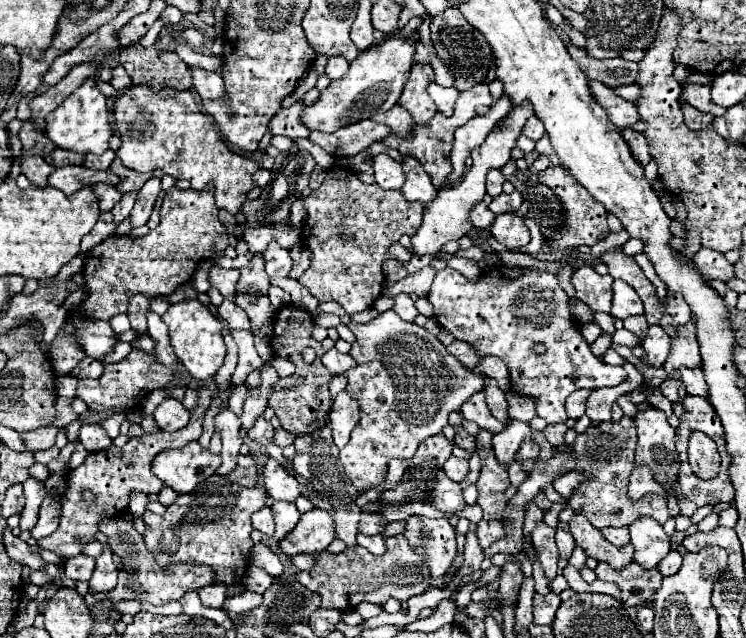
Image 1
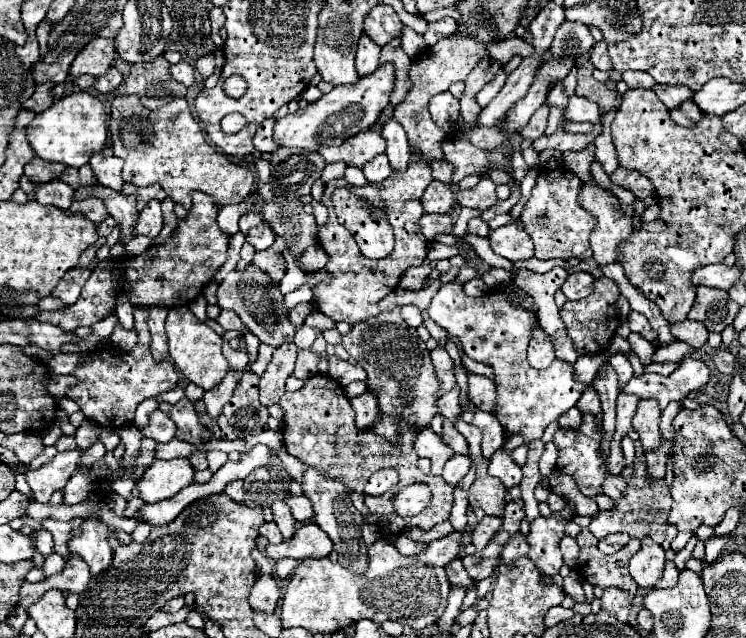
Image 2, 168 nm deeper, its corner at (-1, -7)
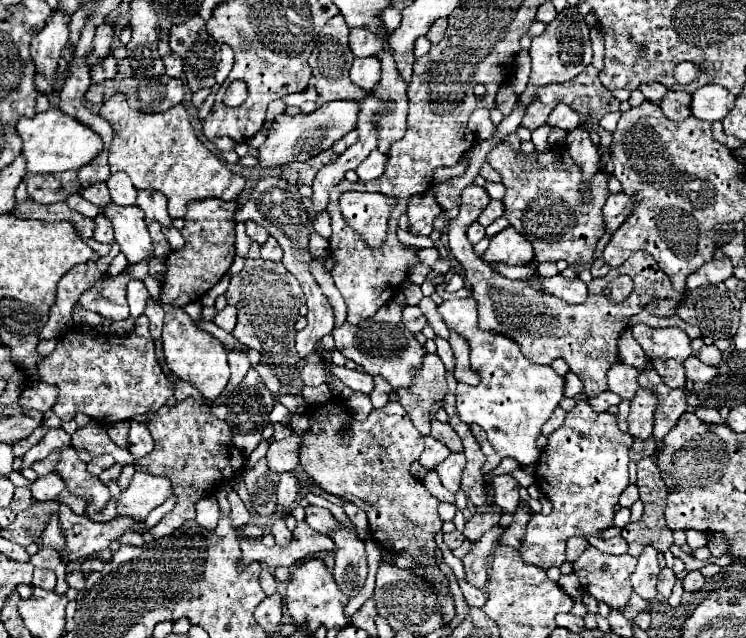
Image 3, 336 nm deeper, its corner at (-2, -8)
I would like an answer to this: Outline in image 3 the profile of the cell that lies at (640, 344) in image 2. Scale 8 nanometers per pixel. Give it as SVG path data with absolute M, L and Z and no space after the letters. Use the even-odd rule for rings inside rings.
M652 365L644 373L640 373L638 383L640 387L650 389L658 399L658 405L654 411L654 437L662 445L664 435L676 425L680 415L686 411L686 395L674 389L668 389L660 381L660 375L652 369Z

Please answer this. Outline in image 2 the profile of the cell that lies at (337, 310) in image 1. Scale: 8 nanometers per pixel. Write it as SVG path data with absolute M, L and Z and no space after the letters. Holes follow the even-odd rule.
M312 311L305 319L305 324L313 327L318 331L324 331L327 329L333 329L335 327L335 322L331 320L329 317L325 316L320 311Z

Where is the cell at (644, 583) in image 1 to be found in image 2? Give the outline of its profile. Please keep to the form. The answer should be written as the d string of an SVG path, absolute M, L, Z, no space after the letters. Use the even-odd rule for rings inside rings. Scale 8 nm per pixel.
M607 588L607 590L603 590L601 606L609 614L613 614L619 622L627 622L629 614L631 614L631 608L633 608L633 598L627 594L627 590Z

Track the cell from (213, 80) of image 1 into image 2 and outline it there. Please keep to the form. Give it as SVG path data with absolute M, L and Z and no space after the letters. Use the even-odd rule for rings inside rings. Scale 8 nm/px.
M179 62L179 64L171 64L171 74L175 80L179 80L185 86L195 86L197 84L197 76L195 76L195 68L187 62Z

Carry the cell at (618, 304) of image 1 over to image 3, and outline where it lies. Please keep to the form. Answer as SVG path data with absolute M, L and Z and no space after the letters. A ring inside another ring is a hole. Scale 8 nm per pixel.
M634 325L632 327L634 339L642 345L646 357L654 359L676 359L678 363L684 363L692 355L690 337L678 329L678 327L666 327L666 329L652 329L648 325Z

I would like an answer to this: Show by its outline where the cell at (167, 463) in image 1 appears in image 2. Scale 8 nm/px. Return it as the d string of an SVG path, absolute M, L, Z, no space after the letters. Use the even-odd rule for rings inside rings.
M187 458L155 460L137 482L139 498L145 502L161 502L173 498L183 486L191 484L195 468Z

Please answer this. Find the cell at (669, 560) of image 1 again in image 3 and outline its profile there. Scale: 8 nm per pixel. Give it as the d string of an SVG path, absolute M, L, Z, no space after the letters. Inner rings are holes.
M664 567L664 569L660 571L660 575L658 575L658 593L660 593L662 599L668 599L668 597L672 595L674 583L676 583L674 571L668 569L668 567Z

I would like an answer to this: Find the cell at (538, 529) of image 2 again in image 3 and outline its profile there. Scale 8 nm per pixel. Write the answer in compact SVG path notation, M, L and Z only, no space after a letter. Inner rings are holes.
M580 399L566 411L564 425L548 435L548 445L534 465L538 487L552 503L552 513L548 517L532 515L518 549L526 565L536 565L544 571L560 567L566 559L566 539L574 535L600 537L604 529L614 527L614 505L628 487L628 451L632 441L632 435L618 429L616 415L594 413L588 407L588 399Z

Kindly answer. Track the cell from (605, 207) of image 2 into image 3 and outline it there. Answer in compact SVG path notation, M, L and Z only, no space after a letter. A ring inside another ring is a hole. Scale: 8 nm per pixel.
M582 127L570 131L568 137L566 137L566 143L568 143L568 153L572 155L572 159L582 169L584 191L586 191L586 185L588 185L590 177L594 177L594 173L600 169L600 157L598 157L596 145L592 145L592 141L588 137L588 131L582 129Z

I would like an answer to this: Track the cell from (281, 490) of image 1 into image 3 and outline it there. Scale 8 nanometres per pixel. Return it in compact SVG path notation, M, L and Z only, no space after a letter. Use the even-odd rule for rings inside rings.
M316 505L306 507L306 523L314 531L326 533L326 535L332 533L332 531L336 531L336 527L340 527L328 509L322 509L322 507L316 507Z

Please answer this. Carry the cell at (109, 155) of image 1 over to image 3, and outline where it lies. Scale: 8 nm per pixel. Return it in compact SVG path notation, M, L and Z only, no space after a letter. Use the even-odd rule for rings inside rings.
M114 173L108 181L106 181L108 189L110 189L110 197L112 203L116 205L136 205L136 187L132 185L132 181L128 179L128 175L124 173Z

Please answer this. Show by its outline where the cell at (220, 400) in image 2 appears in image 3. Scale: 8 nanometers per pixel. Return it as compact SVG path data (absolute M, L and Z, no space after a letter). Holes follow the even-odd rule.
M230 349L230 351L228 351L228 365L230 365L230 369L232 369L230 383L228 383L228 387L226 387L226 393L222 393L220 399L216 399L214 403L222 403L222 401L226 399L226 395L244 379L246 371L252 367L248 355L246 355L244 351L240 351L240 349Z

